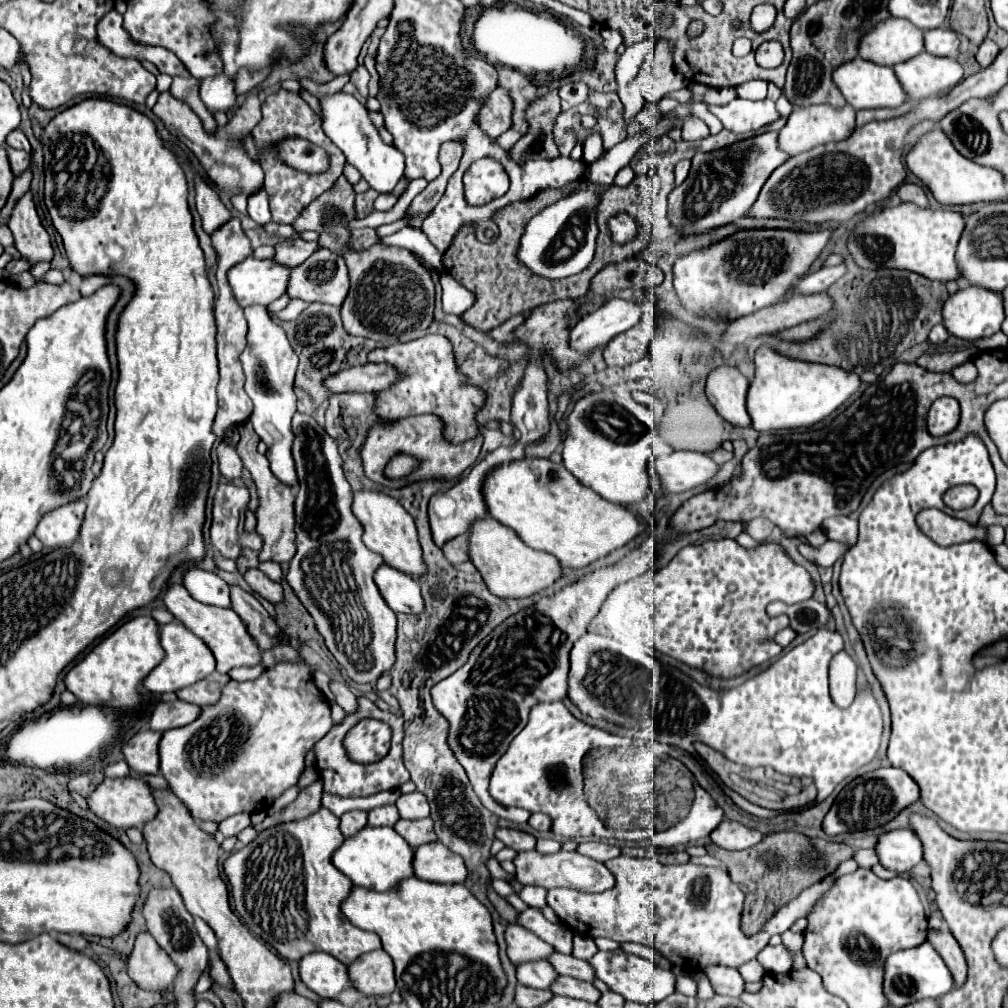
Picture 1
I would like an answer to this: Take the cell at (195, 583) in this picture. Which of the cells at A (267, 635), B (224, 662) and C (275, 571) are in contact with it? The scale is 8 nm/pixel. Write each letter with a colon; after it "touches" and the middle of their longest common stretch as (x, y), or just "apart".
A: touches (230, 596)
B: touches (201, 601)
C: apart

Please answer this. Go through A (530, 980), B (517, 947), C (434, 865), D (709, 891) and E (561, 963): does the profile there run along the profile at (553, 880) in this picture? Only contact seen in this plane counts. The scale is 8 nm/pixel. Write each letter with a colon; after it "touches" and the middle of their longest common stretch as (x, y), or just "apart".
A: apart
B: apart
C: apart
D: touches (586, 891)
E: apart

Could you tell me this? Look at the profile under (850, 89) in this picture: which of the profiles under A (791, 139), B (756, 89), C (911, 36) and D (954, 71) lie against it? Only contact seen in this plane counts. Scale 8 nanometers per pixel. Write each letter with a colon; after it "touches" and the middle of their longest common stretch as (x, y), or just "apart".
A: touches (851, 106)
B: apart
C: touches (874, 61)
D: touches (899, 83)

